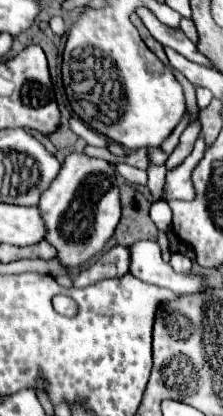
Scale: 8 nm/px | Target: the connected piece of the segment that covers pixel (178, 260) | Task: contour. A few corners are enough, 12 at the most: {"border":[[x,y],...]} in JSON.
{"border":[[180,252],[171,255],[176,272],[190,273],[192,261]]}

